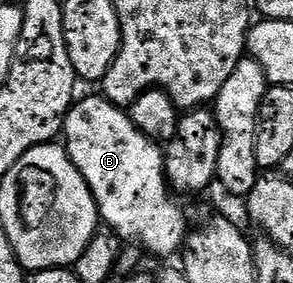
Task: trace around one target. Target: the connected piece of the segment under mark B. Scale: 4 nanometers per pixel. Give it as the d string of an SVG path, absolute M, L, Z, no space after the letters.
M102 96L82 98L80 97L67 113L61 138L77 172L85 176L85 184L89 184L93 192L100 219L114 230L116 238L124 243L134 244L159 258L167 258L170 254L178 255L186 243L189 225L187 226L186 212L179 207L180 199L173 196L169 189L167 163L163 160L164 147L142 134L124 107L114 106Z

